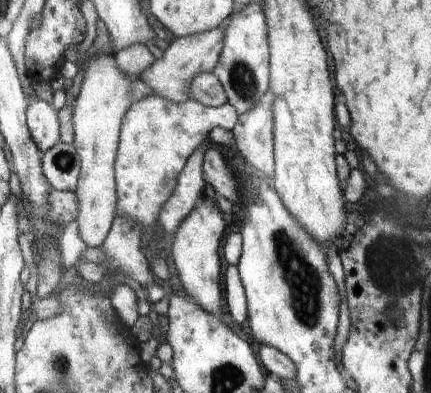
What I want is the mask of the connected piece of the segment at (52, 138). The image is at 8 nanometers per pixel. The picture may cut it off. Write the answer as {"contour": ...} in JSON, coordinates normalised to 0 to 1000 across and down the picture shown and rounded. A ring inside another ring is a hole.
{"contour":[[[84,249],[63,285],[65,326],[74,356],[104,389],[135,361],[135,305],[130,285],[109,254]]]}

